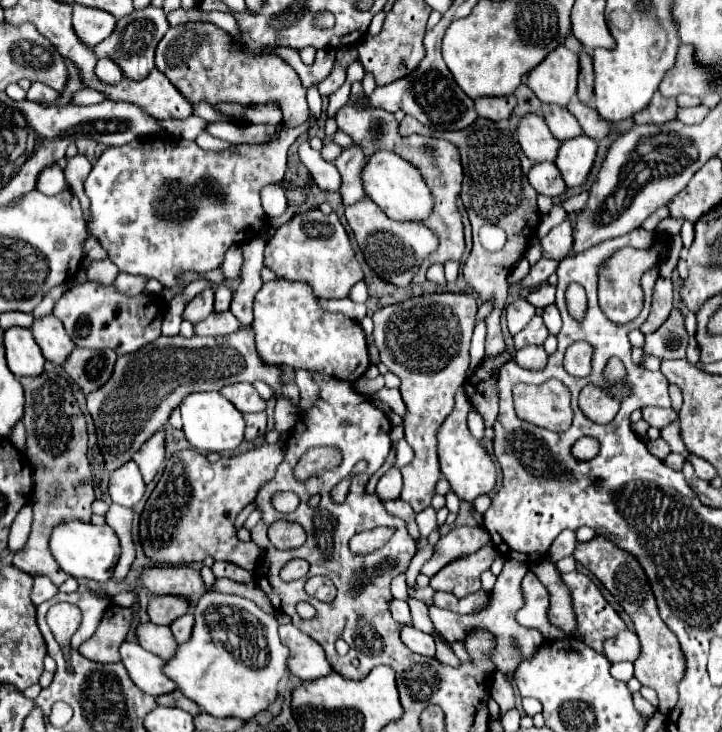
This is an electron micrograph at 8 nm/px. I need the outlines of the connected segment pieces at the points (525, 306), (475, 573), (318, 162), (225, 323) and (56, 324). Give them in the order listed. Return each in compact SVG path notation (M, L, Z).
M517 299L511 305L507 305L505 315L507 315L509 333L515 335L531 321L531 317L535 315L535 307L529 301L525 301L525 299Z
M487 543L479 551L459 561L443 567L435 577L431 577L431 587L435 591L447 591L453 595L469 595L481 589L481 573L491 567L497 557L497 549L493 543Z
M307 141L301 143L299 157L307 165L307 169L311 171L311 175L315 177L315 181L317 181L317 185L321 189L325 189L325 191L339 191L339 187L341 187L341 175L339 175L337 167L333 163L325 161L319 151L311 149Z
M231 311L213 313L195 325L197 335L229 335L237 329L239 329L239 321L231 315Z
M53 315L33 323L33 337L43 351L43 357L55 365L63 365L75 347L75 343L65 333L63 323Z

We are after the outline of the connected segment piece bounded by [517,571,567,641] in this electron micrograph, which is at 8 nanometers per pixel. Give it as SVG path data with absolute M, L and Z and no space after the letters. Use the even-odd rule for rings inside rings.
M527 571L527 575L523 577L523 593L525 593L525 605L517 613L517 621L523 627L533 627L541 631L547 641L565 639L567 633L563 633L559 627L549 623L549 617L547 617L549 593L533 571Z

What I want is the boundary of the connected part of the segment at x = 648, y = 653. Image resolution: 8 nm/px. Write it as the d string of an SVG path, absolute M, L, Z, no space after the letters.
M593 537L587 543L577 543L573 557L611 591L611 595L621 603L625 613L633 619L635 631L641 641L641 655L635 661L635 677L641 681L641 685L653 687L657 691L659 695L657 709L663 715L667 715L677 703L677 683L685 673L685 663L681 649L677 647L677 637L669 631L669 627L665 627L663 619L659 617L655 597L645 579L645 573L641 571L641 565L629 553L621 551L619 547L613 547L609 539L599 539L599 537Z

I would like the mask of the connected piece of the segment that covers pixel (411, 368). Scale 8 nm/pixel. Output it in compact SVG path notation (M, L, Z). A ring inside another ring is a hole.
M439 293L411 297L403 303L377 309L373 313L375 343L381 361L391 373L401 379L401 395L407 405L405 439L415 449L413 463L401 469L403 491L401 499L407 501L417 513L431 505L435 483L441 477L437 459L437 429L455 407L455 391L465 381L469 367L469 343L475 325L477 303L465 293Z

